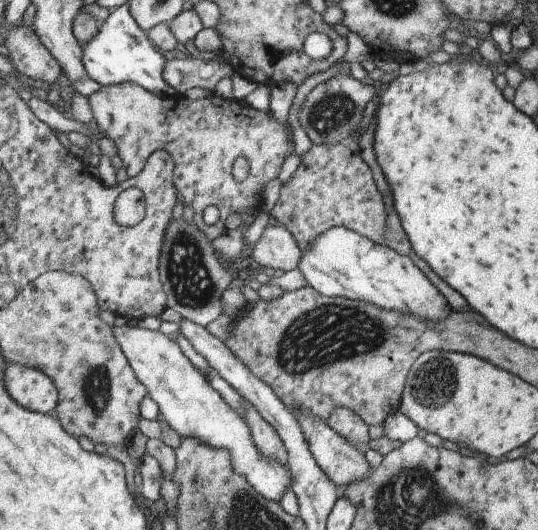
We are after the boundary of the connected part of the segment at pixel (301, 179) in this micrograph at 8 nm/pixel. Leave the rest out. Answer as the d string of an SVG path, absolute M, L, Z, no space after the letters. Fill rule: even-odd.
M347 142L335 145L312 145L301 155L301 162L270 211L277 222L294 236L302 251L316 237L332 227L346 227L370 242L385 244L385 222L382 198L374 185L370 168Z

